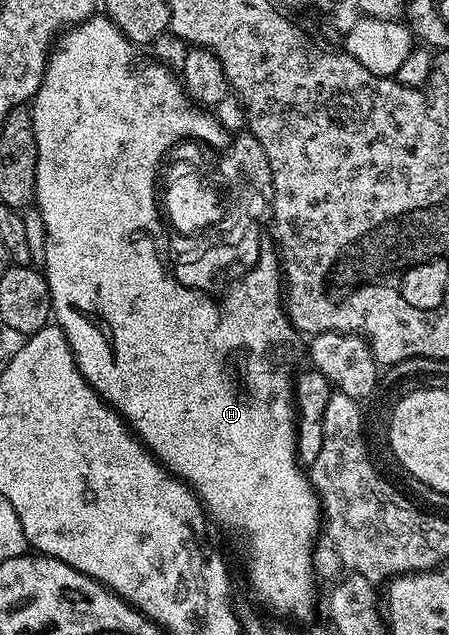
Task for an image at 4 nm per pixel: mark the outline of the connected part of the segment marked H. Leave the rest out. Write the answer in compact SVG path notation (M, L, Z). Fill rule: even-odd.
M91 16L84 22L71 25L69 29L55 41L50 51L50 58L46 61L44 80L32 99L30 115L32 116L32 124L34 125L34 131L36 132L36 152L38 153L33 201L36 203L37 210L43 218L44 228L46 229L46 250L43 252L41 261L44 263L46 283L50 289L50 309L52 311L52 318L57 326L65 332L68 344L74 353L74 364L84 376L86 383L88 383L88 385L90 385L91 388L122 417L123 422L125 422L126 425L133 430L135 436L146 445L146 449L149 450L175 478L181 478L183 482L187 482L190 485L194 493L197 494L198 500L202 503L207 515L209 515L213 521L215 518L224 529L236 530L246 537L246 574L250 577L250 586L254 589L255 596L258 597L264 605L271 606L274 610L282 610L288 614L295 614L298 618L306 618L310 614L310 609L314 606L314 537L316 537L317 534L319 537L320 527L323 525L324 519L322 516L322 503L318 501L318 493L314 491L314 485L310 483L307 471L304 469L302 463L298 461L298 448L300 443L298 441L298 424L296 421L296 407L294 404L294 378L292 377L292 373L290 374L290 361L294 358L294 345L297 344L298 338L300 339L300 334L299 331L294 329L293 324L290 322L290 318L286 315L286 308L284 305L284 279L282 277L280 259L273 249L263 249L258 262L251 265L249 269L245 271L244 274L247 274L227 292L226 299L224 299L222 303L213 302L213 300L210 299L211 295L209 293L201 290L189 290L186 287L182 287L174 278L173 273L168 272L168 266L165 266L165 264L162 263L162 258L158 255L158 242L154 239L162 230L161 224L158 223L160 202L157 197L154 199L154 173L156 173L156 175L159 173L160 167L163 165L168 151L171 148L176 147L179 143L184 143L187 140L193 140L199 144L214 142L217 138L224 137L226 130L212 115L210 115L213 113L211 113L209 109L196 106L190 101L190 97L186 95L186 88L182 85L179 75L175 73L175 71L173 74L168 67L161 66L158 62L149 62L144 55L138 53L142 53L140 52L139 47L135 45L135 43L128 41L124 36L124 32L120 32L120 28L116 28L116 24L111 18L105 16Z

